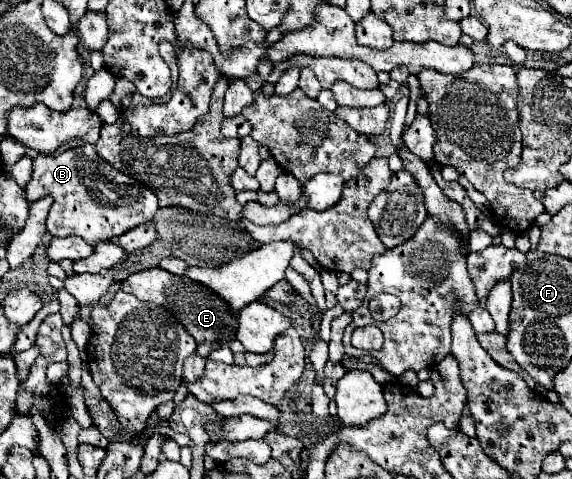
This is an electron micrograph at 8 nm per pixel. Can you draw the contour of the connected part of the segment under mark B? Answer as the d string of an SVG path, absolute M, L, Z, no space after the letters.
M82 144L82 146L70 148L66 152L38 154L34 158L32 180L28 182L28 186L24 190L26 190L28 204L34 204L36 200L40 200L44 196L50 196L54 200L54 204L48 212L48 232L52 236L80 236L90 246L96 246L102 240L114 240L114 238L122 236L124 232L150 222L158 210L158 198L152 194L152 190L148 190L144 184L132 180L130 176L118 172L106 160L100 160L100 156L96 156L94 144Z

